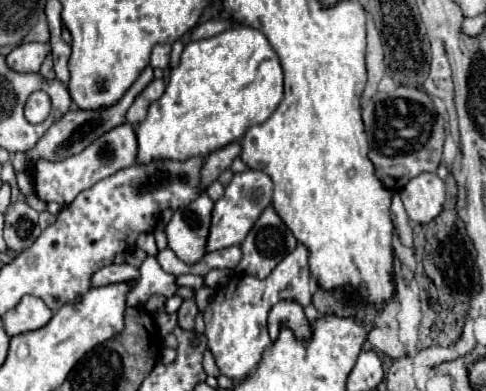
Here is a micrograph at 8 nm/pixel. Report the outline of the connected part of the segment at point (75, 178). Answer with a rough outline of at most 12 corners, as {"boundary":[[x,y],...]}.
{"boundary":[[123,123],[65,161],[35,161],[35,195],[69,205],[137,159]]}

